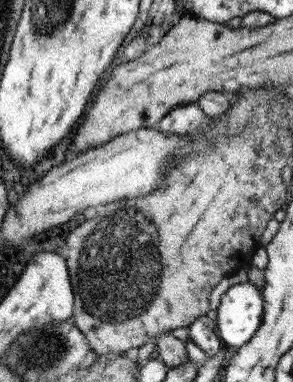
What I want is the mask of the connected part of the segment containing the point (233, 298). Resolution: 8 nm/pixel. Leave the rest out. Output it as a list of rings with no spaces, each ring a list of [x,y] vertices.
[[[247,279],[244,282],[231,285],[221,296],[219,305],[211,313],[215,321],[216,335],[223,345],[239,348],[246,344],[254,331],[259,328],[263,314],[263,299],[261,291]]]

